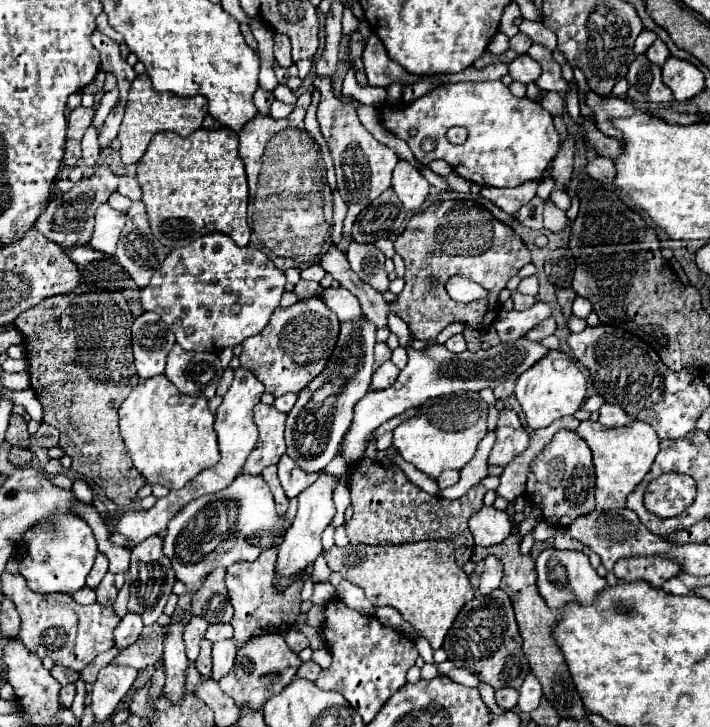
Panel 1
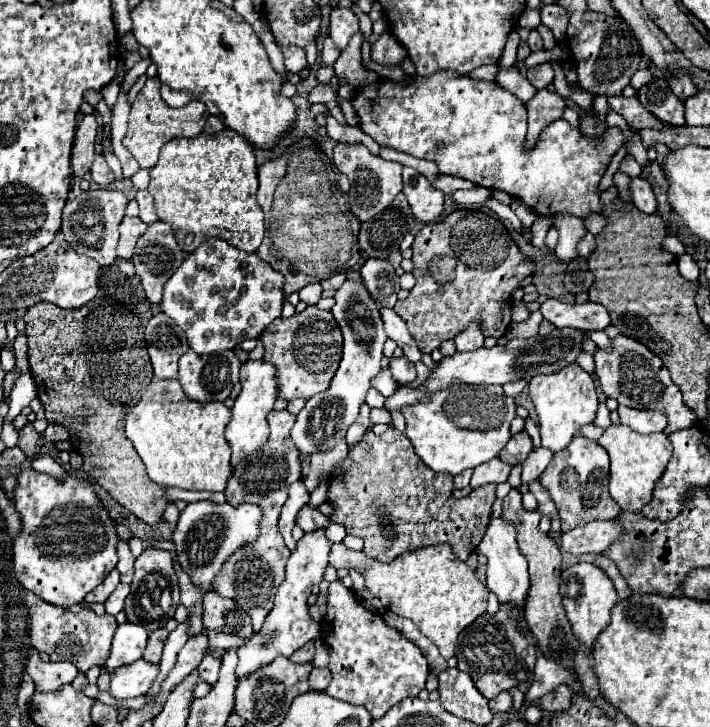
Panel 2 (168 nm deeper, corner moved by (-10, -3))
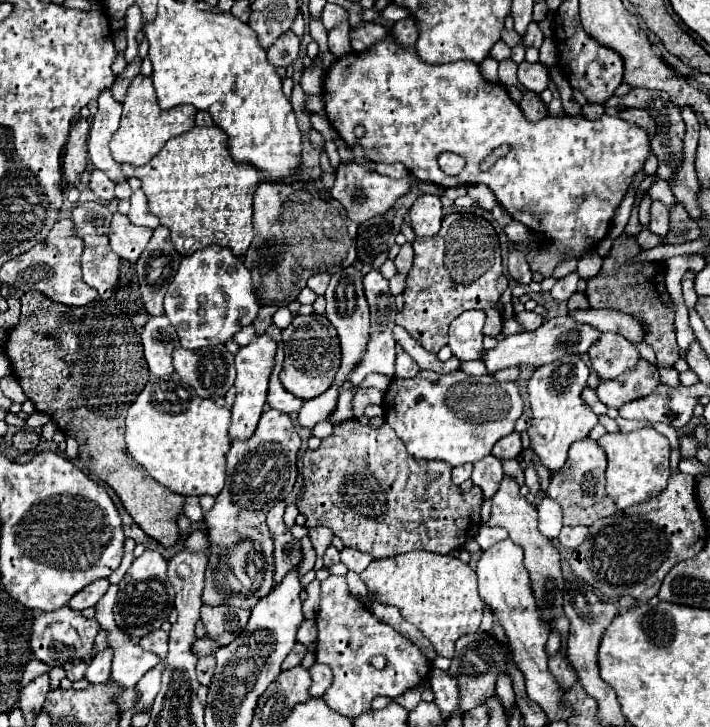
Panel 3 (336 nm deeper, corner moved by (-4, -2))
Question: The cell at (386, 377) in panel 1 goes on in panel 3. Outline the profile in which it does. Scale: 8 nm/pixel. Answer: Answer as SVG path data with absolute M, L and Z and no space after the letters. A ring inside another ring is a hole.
M399 353L397 355L397 361L395 361L395 377L401 377L401 379L411 379L415 377L421 369L417 367L417 363L413 363L413 359L407 355L407 353Z

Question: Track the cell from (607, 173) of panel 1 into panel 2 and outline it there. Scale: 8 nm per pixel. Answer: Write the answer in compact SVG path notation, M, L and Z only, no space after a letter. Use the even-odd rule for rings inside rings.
M631 178L631 182L629 182L629 194L631 194L631 202L641 212L645 212L645 214L657 212L657 200L655 200L651 184L647 184L647 180L643 180L643 178Z

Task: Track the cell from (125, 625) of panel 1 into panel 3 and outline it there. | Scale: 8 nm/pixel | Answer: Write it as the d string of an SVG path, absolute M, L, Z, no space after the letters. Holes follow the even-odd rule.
M103 649L101 653L97 653L85 671L85 679L89 683L105 683L111 677L111 659L113 659L113 649Z

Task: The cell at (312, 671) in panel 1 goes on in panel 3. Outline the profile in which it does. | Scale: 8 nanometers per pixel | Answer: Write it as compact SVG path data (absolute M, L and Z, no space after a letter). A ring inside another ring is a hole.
M315 663L315 665L309 669L309 673L311 673L311 679L313 679L313 685L311 685L311 689L309 689L309 695L311 695L311 697L323 697L325 691L327 691L327 689L331 687L331 683L333 683L333 673L331 673L331 669L325 667L325 665L321 665L321 663Z

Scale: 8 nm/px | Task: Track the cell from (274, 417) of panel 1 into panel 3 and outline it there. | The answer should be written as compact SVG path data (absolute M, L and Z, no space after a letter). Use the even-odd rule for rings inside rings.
M277 409L265 411L259 425L249 439L237 439L227 453L227 479L223 491L217 495L211 511L205 513L205 525L209 533L209 563L205 569L203 603L233 605L251 609L261 597L273 589L273 539L269 535L265 517L273 503L285 501L297 479L297 451L301 437L287 413ZM227 575L233 575L245 591L221 591L227 585Z

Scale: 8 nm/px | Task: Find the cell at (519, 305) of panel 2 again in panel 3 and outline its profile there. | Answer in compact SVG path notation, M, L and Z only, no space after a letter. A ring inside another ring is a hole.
M523 311L523 313L517 313L515 315L515 319L527 329L527 331L535 331L535 329L539 329L541 327L541 323L543 323L543 317L541 315L537 315L537 313L533 313L533 311Z

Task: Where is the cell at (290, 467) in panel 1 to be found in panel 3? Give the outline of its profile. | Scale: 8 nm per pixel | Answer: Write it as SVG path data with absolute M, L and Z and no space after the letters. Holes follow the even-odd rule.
M315 527L315 529L309 529L309 539L317 551L317 557L321 557L333 541L333 531L329 531L327 527Z

